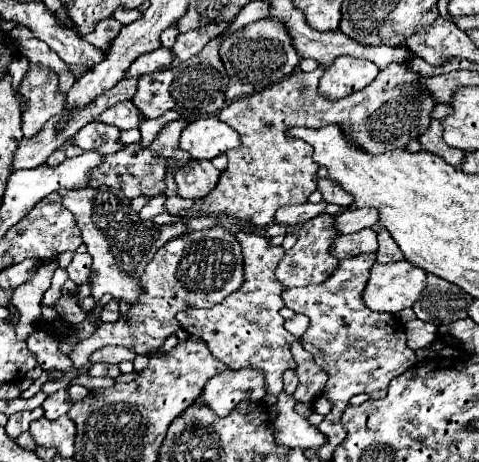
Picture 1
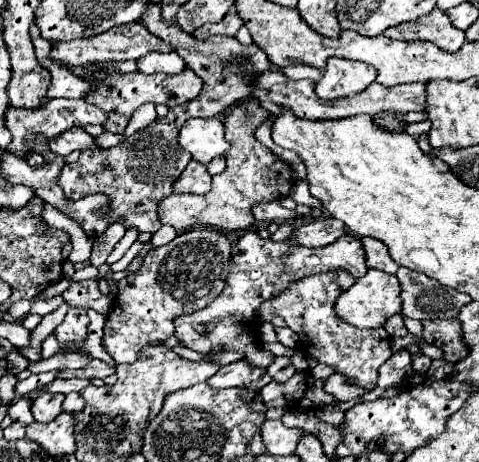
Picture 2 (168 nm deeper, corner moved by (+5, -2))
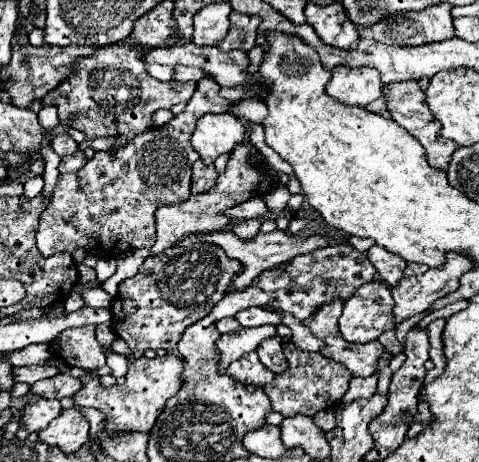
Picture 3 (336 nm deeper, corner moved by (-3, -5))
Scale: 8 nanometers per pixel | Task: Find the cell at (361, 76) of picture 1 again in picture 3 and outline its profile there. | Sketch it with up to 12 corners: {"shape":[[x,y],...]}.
{"shape":[[338,66],[326,92],[368,106],[382,94],[380,72]]}

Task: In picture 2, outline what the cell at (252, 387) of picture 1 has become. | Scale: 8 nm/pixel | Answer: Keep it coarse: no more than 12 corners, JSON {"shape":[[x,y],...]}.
{"shape":[[236,361],[220,367],[212,389],[260,391],[272,381],[266,371]]}

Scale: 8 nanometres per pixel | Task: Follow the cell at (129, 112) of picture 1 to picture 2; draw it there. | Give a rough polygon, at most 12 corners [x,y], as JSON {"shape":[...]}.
{"shape":[[52,99],[40,111],[12,111],[14,155],[24,135],[56,137],[70,127],[104,125],[108,113],[84,99]]}

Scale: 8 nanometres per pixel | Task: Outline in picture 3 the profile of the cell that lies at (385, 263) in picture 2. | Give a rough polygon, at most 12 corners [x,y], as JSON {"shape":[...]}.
{"shape":[[382,246],[368,250],[378,276],[396,286],[406,262]]}

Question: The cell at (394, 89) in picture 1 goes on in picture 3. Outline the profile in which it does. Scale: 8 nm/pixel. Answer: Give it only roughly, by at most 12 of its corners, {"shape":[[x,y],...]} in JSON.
{"shape":[[248,142],[232,150],[210,194],[156,210],[164,252],[188,234],[224,230],[226,208],[276,186],[250,166]]}

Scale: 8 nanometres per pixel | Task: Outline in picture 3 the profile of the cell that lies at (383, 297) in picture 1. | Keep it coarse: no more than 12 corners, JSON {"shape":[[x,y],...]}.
{"shape":[[370,282],[344,302],[346,342],[366,344],[394,326],[386,282]]}

